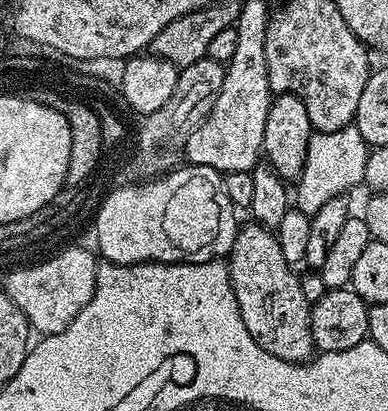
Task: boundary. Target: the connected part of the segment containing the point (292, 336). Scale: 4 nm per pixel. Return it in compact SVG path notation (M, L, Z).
M249 221L249 226L241 225L236 232L232 251L226 255L226 265L230 276L230 285L234 288L234 296L238 300L238 312L242 312L242 324L246 324L246 332L254 336L254 340L266 352L278 356L287 362L306 362L313 357L312 311L306 296L302 296L300 274L293 263L282 256L282 248L278 244L275 233L259 222Z

